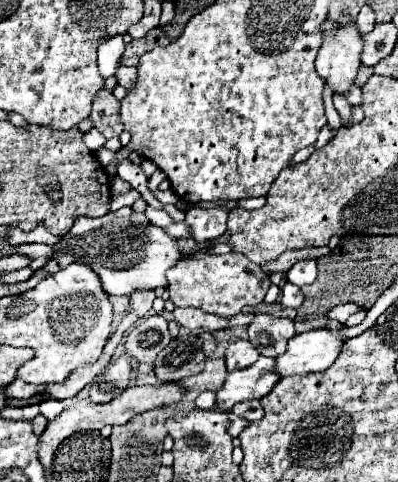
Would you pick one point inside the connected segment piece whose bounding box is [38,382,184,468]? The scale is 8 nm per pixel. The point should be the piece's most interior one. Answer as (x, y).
(82, 414)

